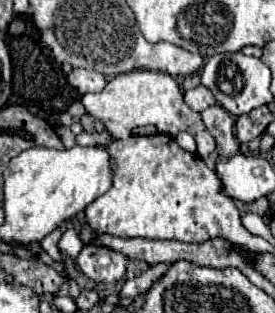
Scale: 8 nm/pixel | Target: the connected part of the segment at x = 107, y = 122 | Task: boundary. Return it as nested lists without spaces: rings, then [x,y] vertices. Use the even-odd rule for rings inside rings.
[[[129,71],[121,73],[115,79],[111,79],[101,93],[87,93],[83,95],[83,105],[89,115],[99,119],[105,129],[111,133],[113,139],[125,139],[131,137],[131,129],[141,127],[141,125],[155,125],[157,133],[165,133],[175,137],[181,131],[187,131],[195,137],[197,149],[201,159],[207,159],[215,151],[215,139],[207,131],[207,127],[201,121],[201,115],[187,107],[183,101],[183,91],[179,89],[177,81],[159,71]]]

